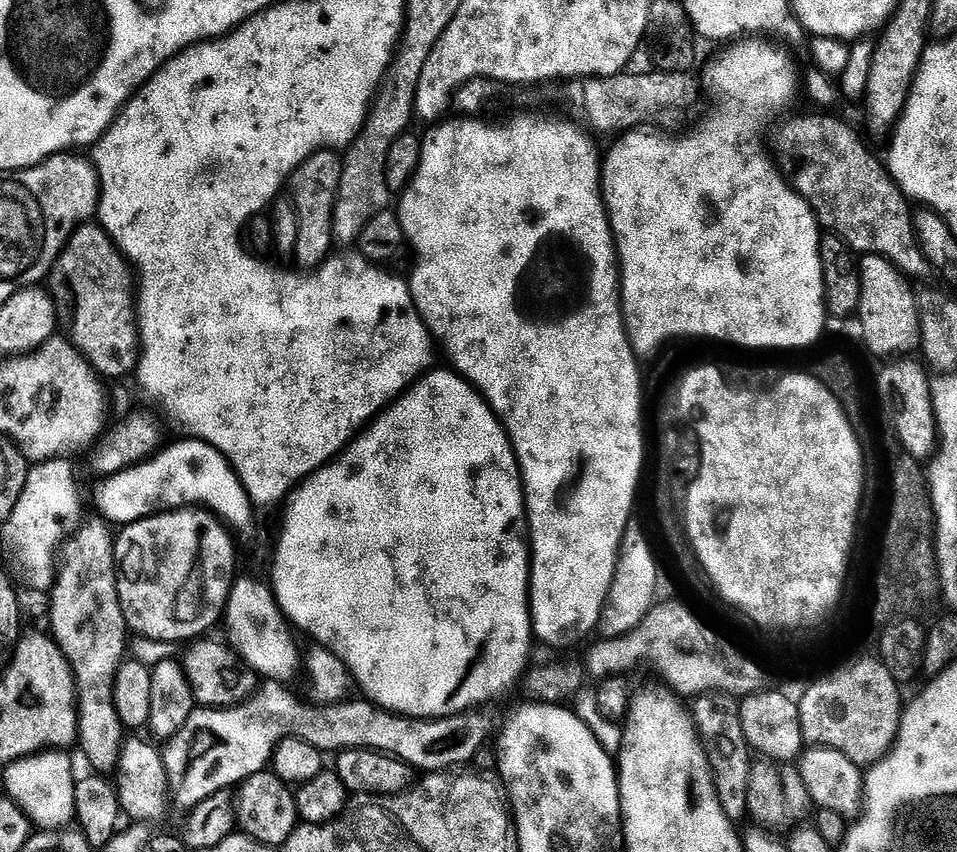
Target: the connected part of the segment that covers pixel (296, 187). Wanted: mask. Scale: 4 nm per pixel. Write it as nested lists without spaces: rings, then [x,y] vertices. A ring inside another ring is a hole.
[[[335,151],[316,152],[302,167],[296,169],[290,177],[290,204],[295,209],[298,238],[294,260],[304,267],[304,270],[315,270],[329,259],[332,239],[332,219],[338,186],[342,182],[343,159]]]

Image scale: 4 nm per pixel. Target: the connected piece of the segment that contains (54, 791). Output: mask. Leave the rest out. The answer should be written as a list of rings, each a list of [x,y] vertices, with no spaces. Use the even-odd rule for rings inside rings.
[[[45,750],[15,760],[3,769],[7,795],[11,796],[29,821],[40,830],[64,830],[76,816],[76,776],[72,764],[60,750]],[[66,790],[66,794],[64,793]]]

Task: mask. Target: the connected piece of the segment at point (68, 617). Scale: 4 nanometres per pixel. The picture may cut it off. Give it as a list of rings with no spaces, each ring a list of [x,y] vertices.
[[[96,518],[93,524],[81,527],[67,541],[62,550],[62,564],[55,584],[50,589],[52,620],[51,635],[56,644],[66,654],[76,675],[78,689],[78,715],[80,717],[80,731],[78,733],[78,748],[84,751],[84,756],[100,772],[117,771],[120,754],[126,743],[125,725],[122,723],[116,709],[116,676],[120,673],[120,666],[126,659],[124,651],[128,648],[130,629],[126,618],[122,614],[122,606],[118,598],[116,585],[116,549],[114,547],[114,532],[103,519]]]

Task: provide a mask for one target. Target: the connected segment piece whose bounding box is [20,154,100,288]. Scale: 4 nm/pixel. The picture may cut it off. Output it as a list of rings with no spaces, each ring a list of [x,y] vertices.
[[[61,154],[51,156],[48,159],[48,170],[38,170],[38,174],[28,174],[28,168],[21,168],[22,180],[32,184],[32,180],[44,178],[44,172],[48,172],[48,200],[46,206],[46,218],[44,218],[44,254],[40,264],[32,272],[24,276],[24,288],[30,288],[41,283],[43,278],[51,277],[52,268],[58,262],[58,258],[64,253],[64,246],[70,237],[76,233],[76,229],[89,223],[97,215],[100,207],[100,175],[96,173],[96,166],[91,159],[84,160],[80,154]]]

